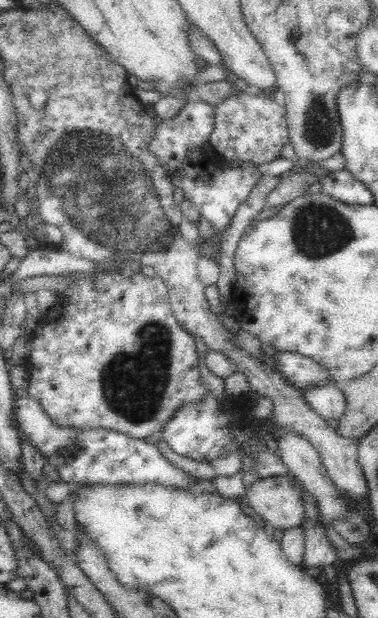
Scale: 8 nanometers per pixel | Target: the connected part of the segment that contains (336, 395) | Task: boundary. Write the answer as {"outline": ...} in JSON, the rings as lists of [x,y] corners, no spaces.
{"outline":[[[333,382],[325,383],[325,385],[305,386],[299,390],[306,404],[327,420],[339,419],[346,412],[345,394]]]}

